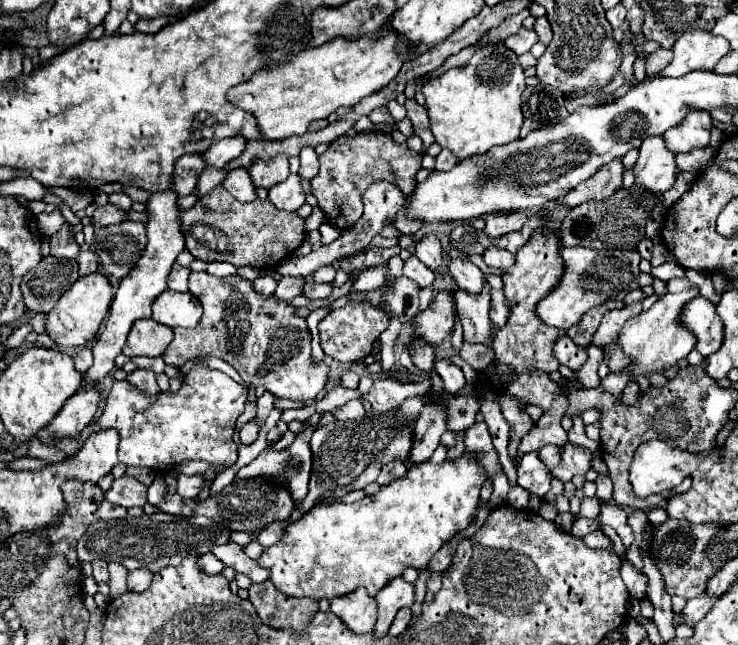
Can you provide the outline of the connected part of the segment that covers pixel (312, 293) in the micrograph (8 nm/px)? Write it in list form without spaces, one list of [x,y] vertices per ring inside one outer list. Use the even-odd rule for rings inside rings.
[[[306,278],[306,290],[304,290],[304,296],[312,298],[312,300],[318,300],[318,298],[328,298],[332,294],[332,284],[318,284],[310,278]]]

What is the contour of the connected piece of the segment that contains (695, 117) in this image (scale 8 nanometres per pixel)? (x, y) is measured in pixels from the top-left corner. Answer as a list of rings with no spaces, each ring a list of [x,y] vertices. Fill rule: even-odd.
[[[706,110],[690,112],[682,124],[666,130],[664,138],[672,152],[690,152],[696,148],[706,148],[710,142],[712,116]]]

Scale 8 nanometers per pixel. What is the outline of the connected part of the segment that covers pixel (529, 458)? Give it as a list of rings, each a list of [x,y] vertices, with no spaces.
[[[538,450],[522,454],[518,458],[516,466],[518,466],[518,484],[522,488],[526,488],[530,494],[544,498],[546,492],[550,490],[552,476],[550,476],[550,470],[546,468],[546,464],[540,460]]]

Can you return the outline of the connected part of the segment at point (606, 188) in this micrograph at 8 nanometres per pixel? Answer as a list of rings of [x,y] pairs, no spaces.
[[[616,158],[614,162],[602,166],[598,174],[594,174],[574,190],[570,190],[570,194],[566,194],[566,198],[560,198],[558,202],[564,204],[566,208],[574,208],[586,200],[606,200],[614,194],[616,188],[620,188],[622,172],[624,172],[622,158]]]

